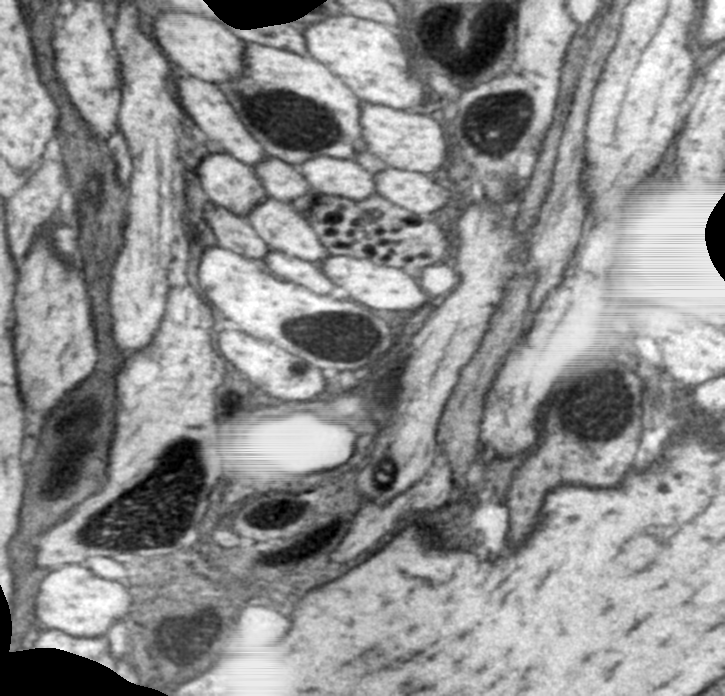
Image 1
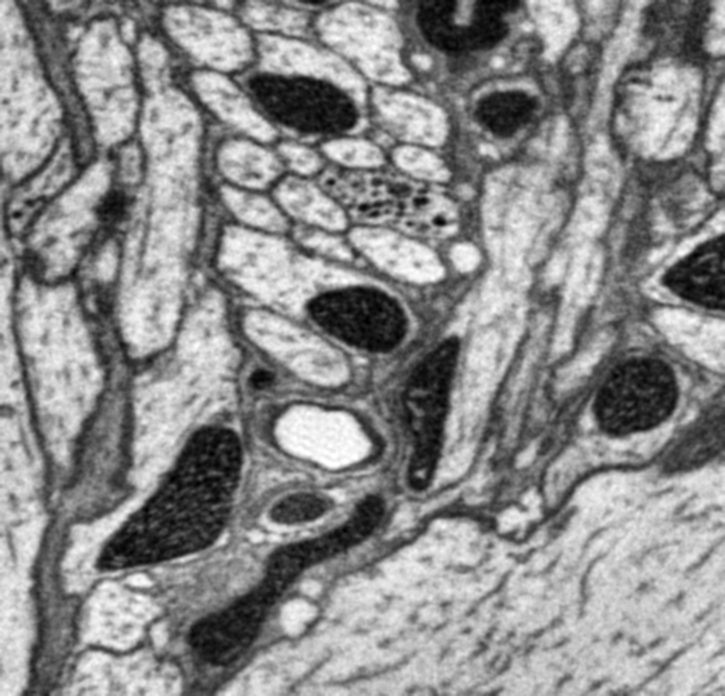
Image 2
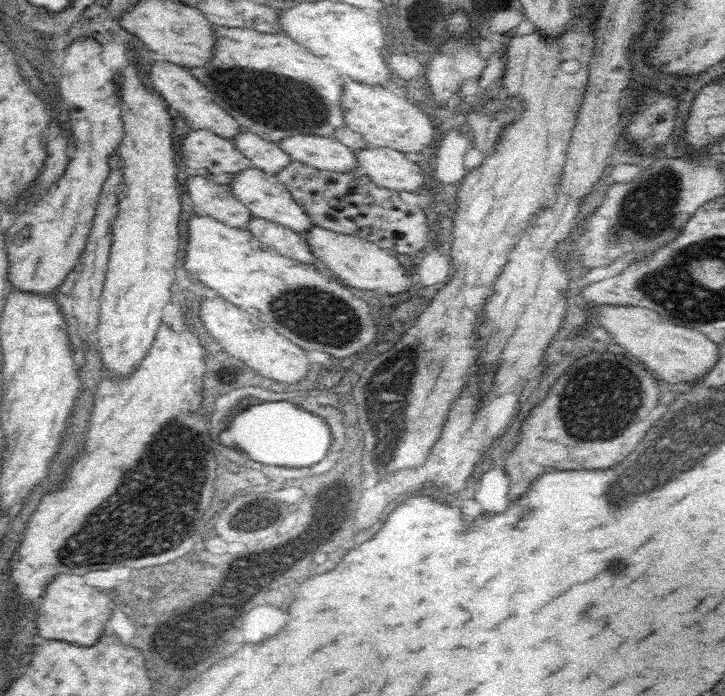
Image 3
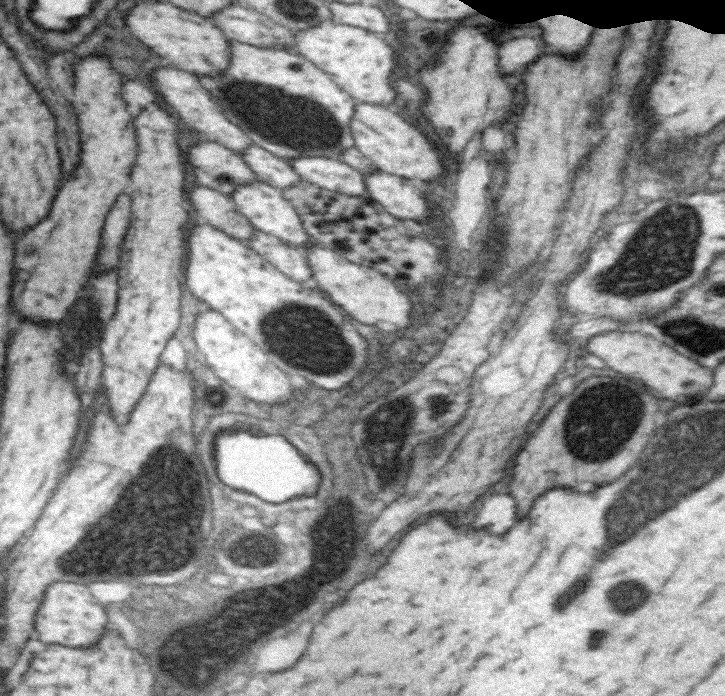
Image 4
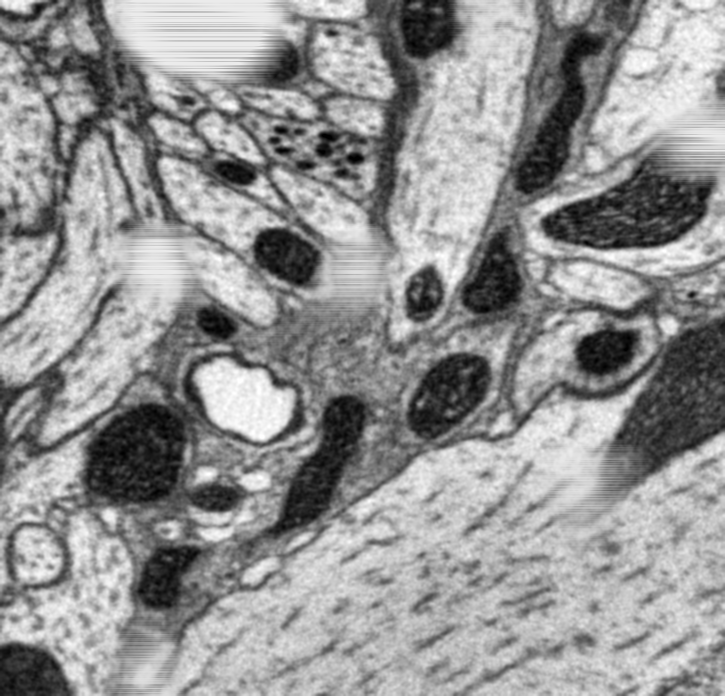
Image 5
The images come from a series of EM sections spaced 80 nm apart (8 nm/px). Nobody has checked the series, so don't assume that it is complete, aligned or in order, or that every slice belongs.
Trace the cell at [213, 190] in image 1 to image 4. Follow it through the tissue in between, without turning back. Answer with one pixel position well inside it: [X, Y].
[218, 168]

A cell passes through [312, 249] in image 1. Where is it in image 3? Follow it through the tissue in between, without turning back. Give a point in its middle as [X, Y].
[268, 198]

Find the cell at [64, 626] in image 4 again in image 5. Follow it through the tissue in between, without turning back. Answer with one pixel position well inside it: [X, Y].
[40, 555]

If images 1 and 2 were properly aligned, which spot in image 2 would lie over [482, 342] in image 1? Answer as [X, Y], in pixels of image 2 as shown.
[520, 345]

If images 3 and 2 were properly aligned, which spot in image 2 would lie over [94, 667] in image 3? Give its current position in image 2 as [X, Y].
[130, 667]

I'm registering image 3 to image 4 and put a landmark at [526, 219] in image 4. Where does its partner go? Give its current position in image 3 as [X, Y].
[507, 176]

